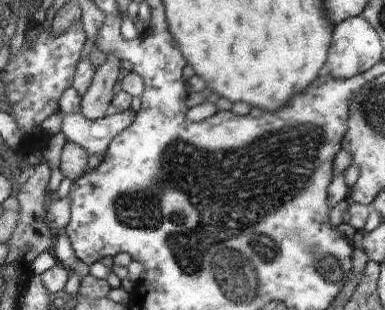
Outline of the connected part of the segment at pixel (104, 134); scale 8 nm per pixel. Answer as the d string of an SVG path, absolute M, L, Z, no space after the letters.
M59 108L58 111L62 114L61 132L64 133L66 140L82 146L89 156L99 153L100 158L107 151L111 140L128 128L136 116L136 111L130 108L124 112L112 112L93 121L87 120L78 111L70 114L60 111Z

